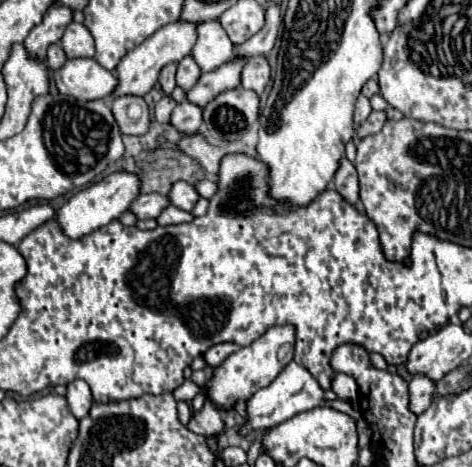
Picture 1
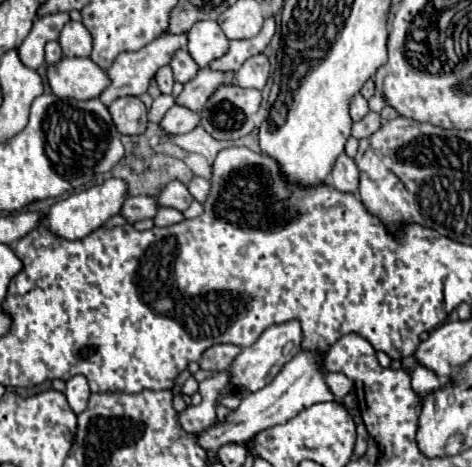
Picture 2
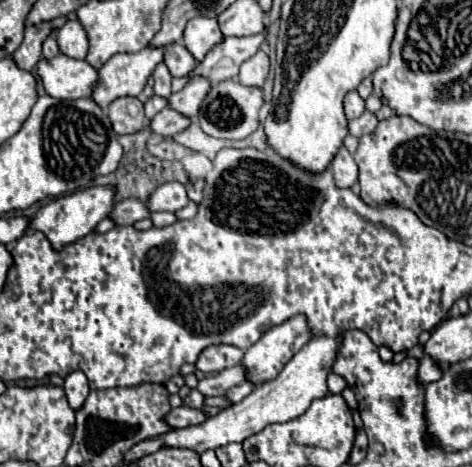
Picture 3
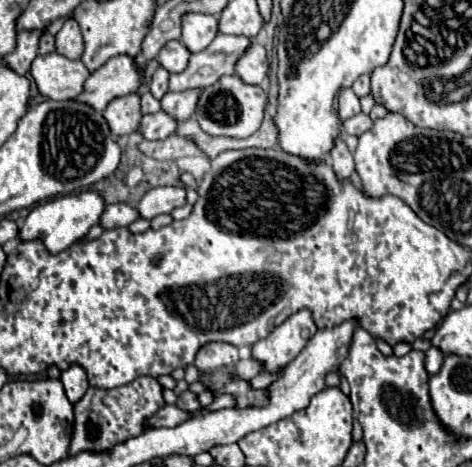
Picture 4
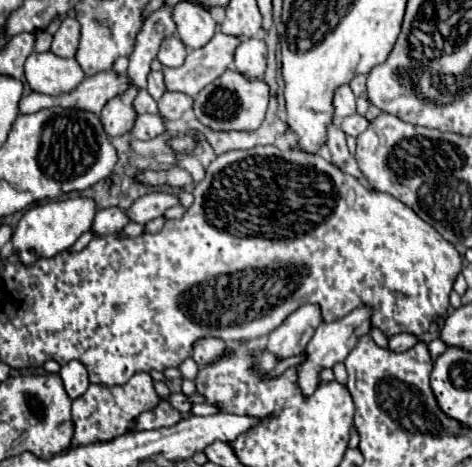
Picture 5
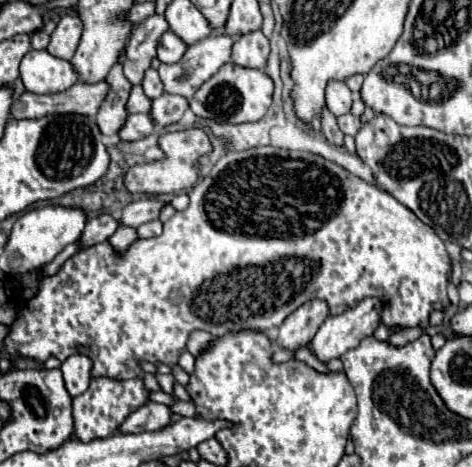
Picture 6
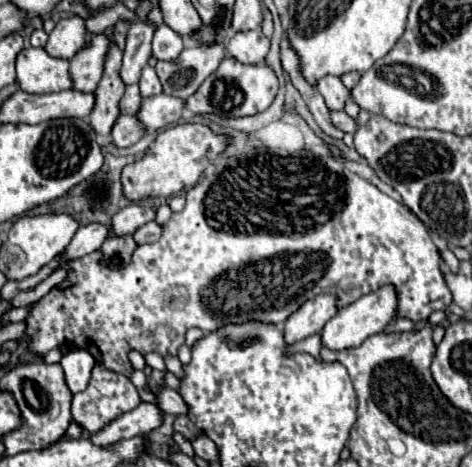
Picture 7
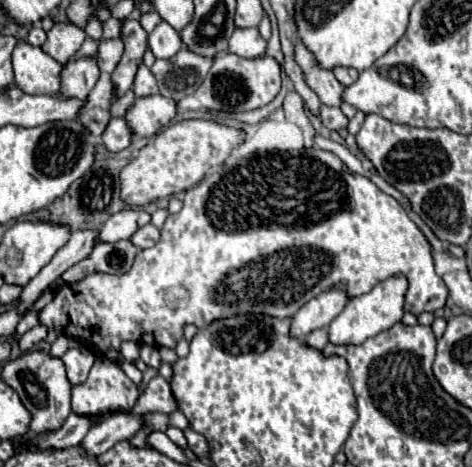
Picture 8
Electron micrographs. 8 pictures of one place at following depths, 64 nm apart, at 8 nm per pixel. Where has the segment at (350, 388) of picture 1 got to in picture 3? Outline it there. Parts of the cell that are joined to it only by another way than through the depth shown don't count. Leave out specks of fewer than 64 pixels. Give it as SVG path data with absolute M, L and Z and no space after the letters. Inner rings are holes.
M330 372L327 377L327 386L332 394L342 394L342 390L344 390L348 384L346 384L346 380L344 380L342 376Z

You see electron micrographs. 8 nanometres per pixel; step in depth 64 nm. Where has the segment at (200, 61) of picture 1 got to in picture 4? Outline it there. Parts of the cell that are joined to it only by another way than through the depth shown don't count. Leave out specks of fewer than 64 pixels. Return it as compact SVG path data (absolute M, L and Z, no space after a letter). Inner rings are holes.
M186 14L182 18L182 42L190 52L202 52L218 34L218 20L208 14Z

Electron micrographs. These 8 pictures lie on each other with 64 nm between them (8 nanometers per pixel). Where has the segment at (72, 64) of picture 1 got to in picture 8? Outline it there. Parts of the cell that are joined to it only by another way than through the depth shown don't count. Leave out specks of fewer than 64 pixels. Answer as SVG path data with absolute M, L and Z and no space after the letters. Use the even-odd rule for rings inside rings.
M20 42L12 54L14 84L26 94L56 94L64 64L56 62L42 48Z

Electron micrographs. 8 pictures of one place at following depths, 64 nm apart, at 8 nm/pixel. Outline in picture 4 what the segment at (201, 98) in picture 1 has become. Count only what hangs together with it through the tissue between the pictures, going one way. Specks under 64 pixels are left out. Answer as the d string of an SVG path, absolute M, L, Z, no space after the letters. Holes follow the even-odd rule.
M192 88L192 90L184 90L184 92L166 92L164 98L160 100L162 110L168 112L170 116L174 116L176 120L184 122L196 112L200 92L202 92L202 88Z

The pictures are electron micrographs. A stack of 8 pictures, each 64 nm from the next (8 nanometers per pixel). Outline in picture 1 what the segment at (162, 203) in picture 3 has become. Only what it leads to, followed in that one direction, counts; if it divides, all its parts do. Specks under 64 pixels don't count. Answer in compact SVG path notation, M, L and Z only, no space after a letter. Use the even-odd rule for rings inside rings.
M176 182L172 186L172 190L168 192L168 198L170 202L176 206L176 208L182 208L182 210L192 210L200 198L200 194L196 192L194 184L188 184L188 182Z

